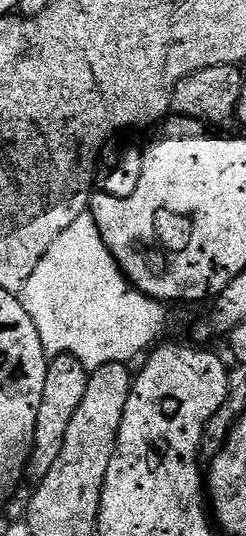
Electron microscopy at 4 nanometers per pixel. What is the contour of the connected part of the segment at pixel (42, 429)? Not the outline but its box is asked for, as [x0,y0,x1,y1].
[28,354,90,484]

